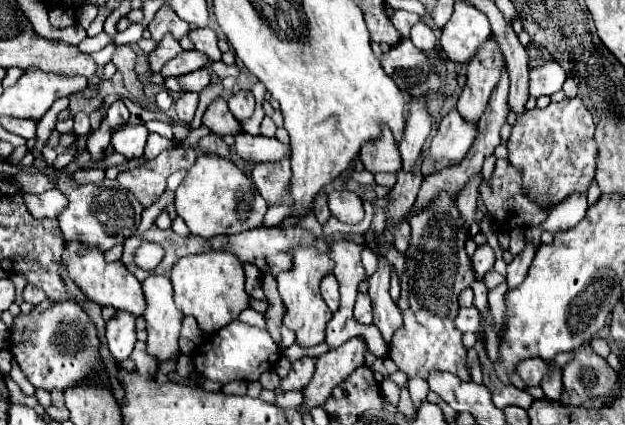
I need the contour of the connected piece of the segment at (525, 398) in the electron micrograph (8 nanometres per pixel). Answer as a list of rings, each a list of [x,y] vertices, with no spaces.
[[[478,339],[478,343],[474,345],[478,349],[478,353],[482,355],[480,357],[480,363],[482,363],[482,371],[484,371],[484,385],[490,389],[492,393],[492,401],[498,405],[498,409],[504,409],[508,405],[516,405],[516,407],[522,407],[522,409],[530,409],[530,405],[534,403],[534,397],[526,391],[520,391],[516,389],[514,385],[510,387],[502,387],[502,383],[498,383],[498,379],[494,379],[494,371],[490,371],[490,359],[486,357],[486,351],[484,351],[484,343],[482,339]]]

